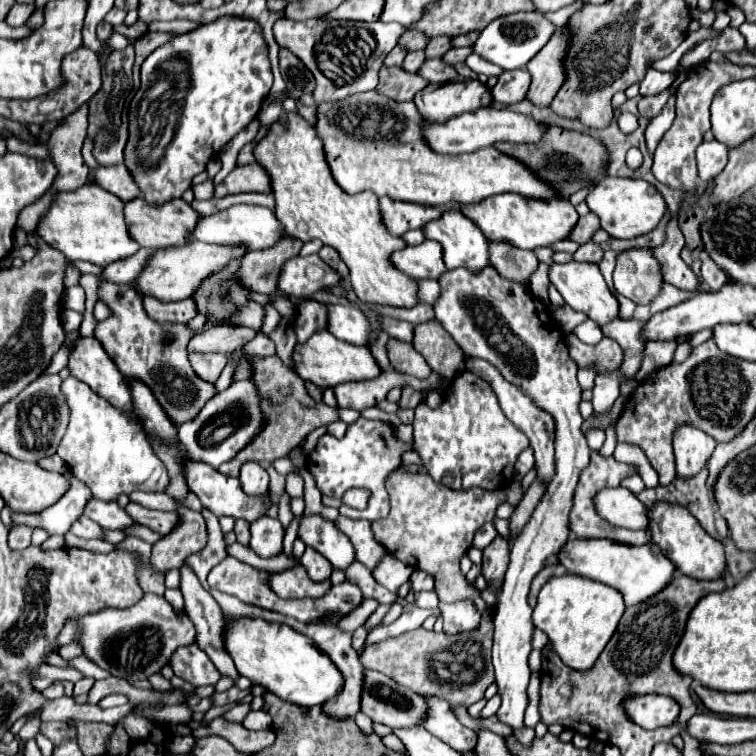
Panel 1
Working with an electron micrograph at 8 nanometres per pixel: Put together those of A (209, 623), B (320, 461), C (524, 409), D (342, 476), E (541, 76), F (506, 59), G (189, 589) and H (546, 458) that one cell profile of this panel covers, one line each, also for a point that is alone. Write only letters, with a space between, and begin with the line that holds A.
A G
B D
C H
E
F

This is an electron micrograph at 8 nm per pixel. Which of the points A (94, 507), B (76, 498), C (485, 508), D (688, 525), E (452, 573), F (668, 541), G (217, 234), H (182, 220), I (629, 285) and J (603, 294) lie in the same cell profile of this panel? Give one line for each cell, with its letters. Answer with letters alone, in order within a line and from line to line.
A
B
C E
D F
G
H
I
J

